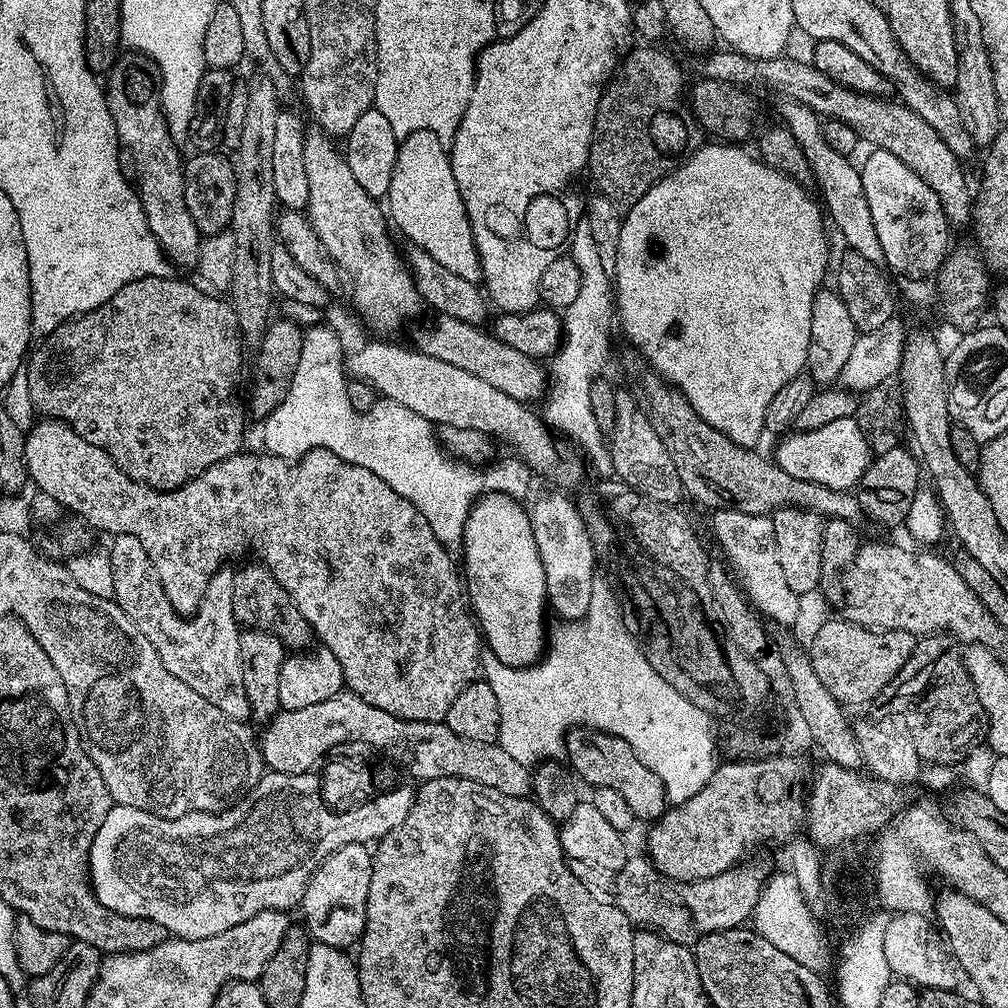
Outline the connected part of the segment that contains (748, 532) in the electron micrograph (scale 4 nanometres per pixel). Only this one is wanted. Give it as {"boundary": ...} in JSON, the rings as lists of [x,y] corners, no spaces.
{"boundary":[[[717,508],[711,513],[712,532],[728,555],[730,563],[740,574],[743,589],[752,606],[763,616],[769,616],[776,624],[792,624],[800,616],[801,597],[790,590],[786,574],[782,574],[782,562],[778,562],[778,546],[774,538],[771,515],[746,514],[736,508]]]}

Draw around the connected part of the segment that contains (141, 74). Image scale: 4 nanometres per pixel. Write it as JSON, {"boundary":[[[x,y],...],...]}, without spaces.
{"boundary":[[[131,50],[117,55],[116,65],[106,74],[104,97],[123,151],[136,167],[134,180],[154,238],[175,267],[177,264],[180,268],[195,269],[202,234],[194,218],[190,218],[190,210],[186,210],[182,155],[176,149],[179,148],[177,141],[173,140],[164,111],[160,109],[160,72],[156,63]]]}

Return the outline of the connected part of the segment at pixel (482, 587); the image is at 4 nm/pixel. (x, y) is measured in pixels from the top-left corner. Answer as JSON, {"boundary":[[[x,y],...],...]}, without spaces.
{"boundary":[[[490,492],[480,497],[473,504],[468,517],[464,523],[464,542],[462,545],[462,553],[464,552],[464,564],[462,560],[462,572],[466,577],[466,596],[470,601],[470,611],[480,629],[483,643],[486,645],[487,651],[492,652],[498,658],[498,662],[502,662],[511,668],[528,668],[532,664],[537,663],[543,657],[546,651],[546,627],[544,628],[544,608],[549,607],[548,591],[546,590],[546,574],[542,570],[542,558],[538,554],[538,546],[536,539],[532,533],[532,518],[526,511],[519,499],[511,496],[504,496],[501,492]]]}

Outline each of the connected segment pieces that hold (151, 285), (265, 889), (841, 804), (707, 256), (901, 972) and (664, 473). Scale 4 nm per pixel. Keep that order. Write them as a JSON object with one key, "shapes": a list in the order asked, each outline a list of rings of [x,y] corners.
{"shapes":[[[[151,276],[138,278],[138,282],[122,286],[122,290],[118,290],[118,294],[114,294],[114,298],[110,298],[102,306],[84,316],[65,320],[53,332],[47,333],[41,339],[44,341],[31,349],[26,360],[30,398],[37,413],[69,424],[79,436],[86,438],[86,442],[94,442],[94,446],[106,450],[106,454],[110,454],[113,462],[130,478],[151,488],[165,490],[182,487],[188,480],[193,480],[198,474],[214,466],[214,462],[222,462],[241,451],[243,444],[240,443],[244,440],[244,416],[246,420],[246,412],[241,401],[240,404],[236,401],[236,383],[240,380],[240,367],[243,366],[246,355],[244,339],[238,326],[238,314],[227,299],[219,300],[216,297],[219,295],[203,287],[195,288],[184,280],[172,279],[168,276]]],[[[315,771],[308,772],[308,780],[301,780],[298,776],[281,776],[268,774],[263,777],[251,792],[243,798],[235,801],[222,812],[187,812],[173,820],[158,818],[146,810],[138,810],[134,806],[122,806],[113,804],[106,814],[106,822],[98,826],[98,834],[94,834],[94,842],[90,846],[87,871],[90,873],[92,892],[96,900],[106,910],[117,912],[130,918],[149,920],[164,928],[165,933],[182,940],[201,940],[202,938],[214,938],[222,934],[222,930],[230,930],[230,926],[238,926],[246,922],[246,918],[254,918],[254,914],[274,910],[275,912],[288,912],[295,909],[304,896],[304,887],[314,874],[314,870],[322,863],[320,858],[320,808],[316,804],[316,794],[320,789],[320,781]]],[[[781,754],[758,761],[717,763],[710,782],[694,798],[669,807],[649,827],[652,829],[648,832],[647,858],[660,874],[694,883],[739,865],[763,844],[780,846],[784,836],[788,836],[793,816],[813,816],[816,839],[824,844],[838,844],[871,829],[881,833],[893,817],[903,813],[908,802],[905,789],[875,778],[866,780],[859,771],[840,764],[821,765],[804,800],[802,793],[795,792],[804,780],[804,764],[796,756]]],[[[732,142],[705,143],[694,155],[689,156],[675,172],[662,176],[660,181],[623,217],[622,234],[618,238],[618,258],[614,273],[614,308],[618,313],[618,324],[624,327],[628,340],[635,351],[651,364],[655,372],[669,380],[679,392],[698,410],[698,414],[714,430],[726,434],[738,446],[756,448],[760,436],[765,435],[764,419],[770,398],[782,390],[786,382],[801,375],[808,362],[810,346],[810,314],[812,299],[825,283],[824,271],[828,268],[828,236],[824,233],[826,216],[822,204],[815,195],[807,192],[799,180],[792,180],[757,158],[751,152],[743,152],[743,147]]],[[[923,912],[893,915],[888,921],[885,936],[886,961],[893,977],[907,980],[921,989],[937,988],[951,992],[957,987],[958,968],[950,957],[949,949],[942,943],[933,921],[928,919]]],[[[617,391],[614,398],[614,430],[610,433],[610,455],[615,479],[628,484],[635,492],[641,492],[651,500],[674,505],[679,505],[680,499],[685,499],[682,478],[678,474],[678,466],[674,466],[674,458],[670,458],[658,434],[654,434],[650,418],[642,414],[640,403],[631,391]]]]}

